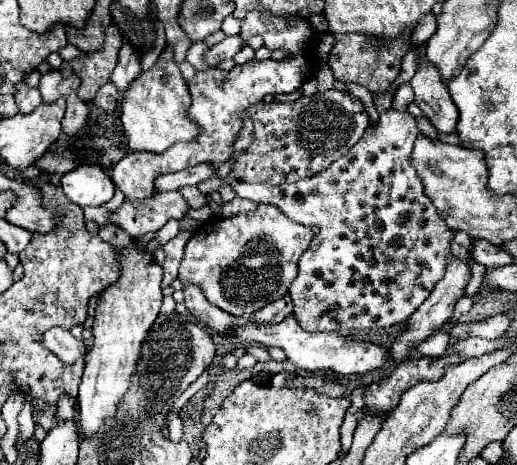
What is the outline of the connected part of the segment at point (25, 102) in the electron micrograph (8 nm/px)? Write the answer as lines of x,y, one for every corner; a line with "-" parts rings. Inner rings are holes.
25,88
23,92
19,90
17,92
17,108
19,112
31,112
35,110
39,104
41,104
41,94
39,94
39,88

